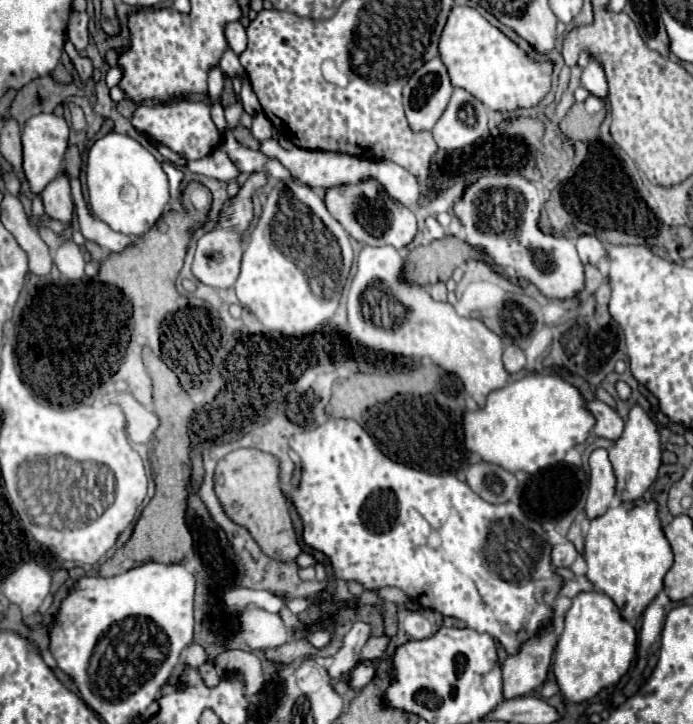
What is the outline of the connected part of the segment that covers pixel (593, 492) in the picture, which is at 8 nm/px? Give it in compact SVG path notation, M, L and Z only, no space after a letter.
M597 448L589 456L589 468L591 468L591 478L589 478L589 498L587 498L587 518L601 516L611 502L615 500L615 486L617 486L617 476L613 476L613 464L609 464L609 452L605 448Z

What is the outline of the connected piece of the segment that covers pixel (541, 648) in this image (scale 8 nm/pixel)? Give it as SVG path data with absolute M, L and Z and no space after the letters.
M549 626L525 642L517 654L507 656L503 664L503 700L525 696L545 682L555 644L557 636Z

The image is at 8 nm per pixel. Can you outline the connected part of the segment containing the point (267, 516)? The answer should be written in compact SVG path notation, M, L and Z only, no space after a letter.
M239 448L227 454L215 470L215 492L223 502L227 516L249 528L251 536L267 556L287 562L295 560L303 552L289 516L289 502L281 488L279 460L273 454L257 448Z

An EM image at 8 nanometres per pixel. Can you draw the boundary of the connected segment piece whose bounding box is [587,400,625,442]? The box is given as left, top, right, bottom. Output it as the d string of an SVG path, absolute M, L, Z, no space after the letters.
M595 400L595 402L587 402L587 408L593 412L593 416L597 418L597 424L593 428L593 432L601 438L607 438L611 442L619 440L621 438L621 432L623 432L623 418L611 408L607 406L605 402L601 400Z

